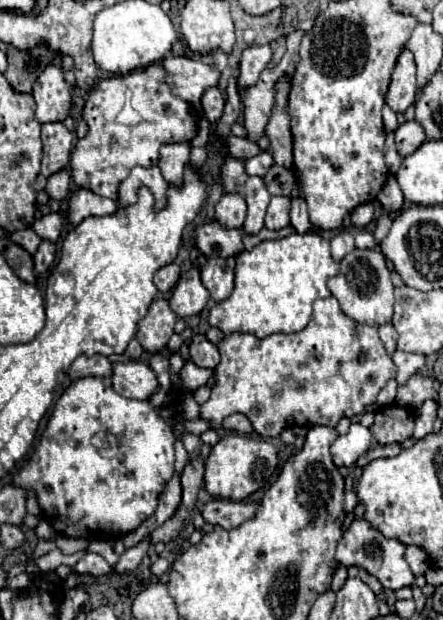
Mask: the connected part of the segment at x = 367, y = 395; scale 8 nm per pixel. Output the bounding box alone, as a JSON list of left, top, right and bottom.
[200,297,396,437]

